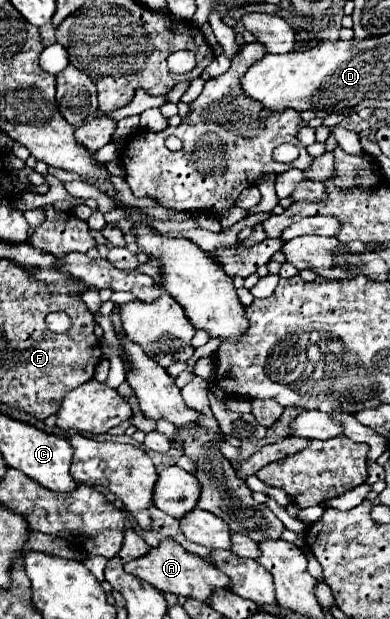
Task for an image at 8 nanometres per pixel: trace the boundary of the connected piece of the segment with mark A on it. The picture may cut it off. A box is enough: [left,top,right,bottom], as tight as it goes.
[124,538,230,602]

